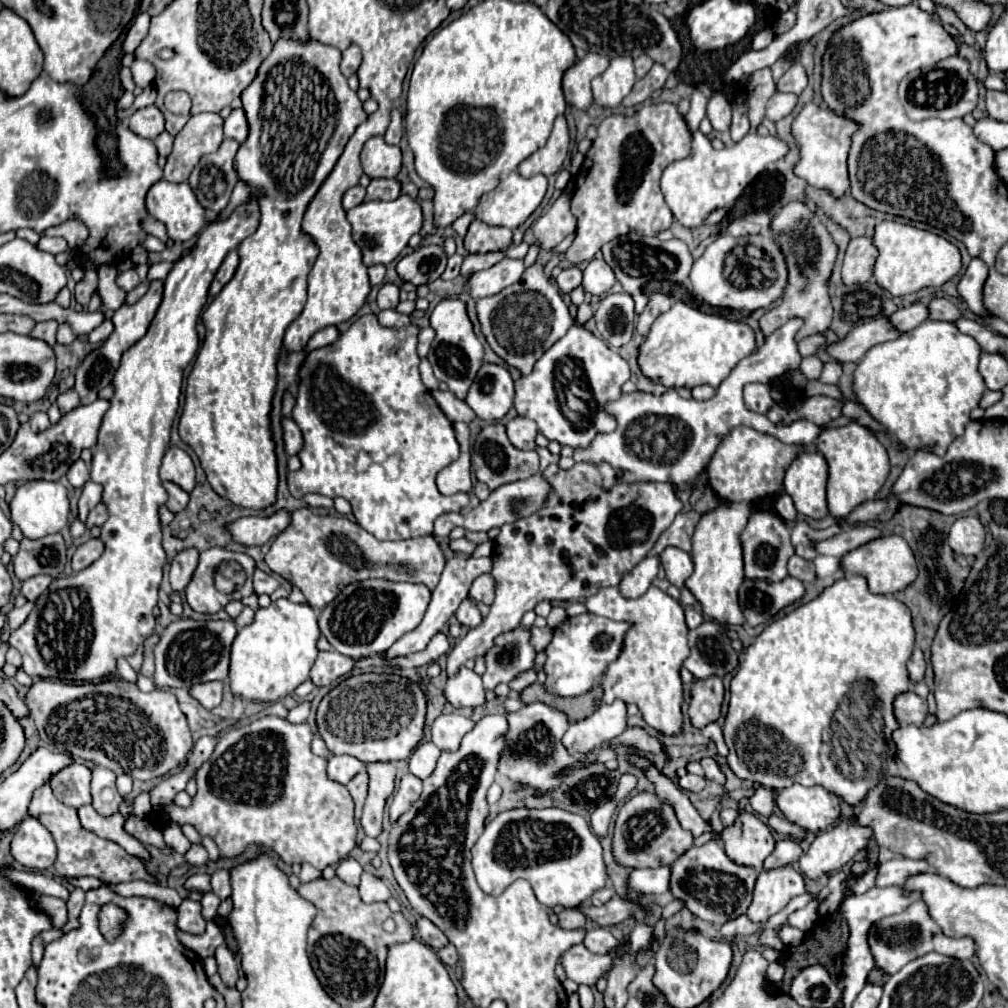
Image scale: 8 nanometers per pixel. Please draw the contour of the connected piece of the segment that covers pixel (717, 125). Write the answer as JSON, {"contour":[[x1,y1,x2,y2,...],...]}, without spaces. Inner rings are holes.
{"contour":[[721,90,713,92,713,96,709,98,709,104,707,104,707,118,711,120,715,130,719,130,719,132,729,130,729,126,731,126,731,102,725,96,725,92,721,92]]}

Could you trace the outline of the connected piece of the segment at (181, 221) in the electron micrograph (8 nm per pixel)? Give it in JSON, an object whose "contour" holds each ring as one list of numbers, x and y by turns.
{"contour":[[155,182,147,192,145,206,149,216,165,224,167,236,175,242,187,242,195,238,205,226,205,210,197,202,187,182]]}

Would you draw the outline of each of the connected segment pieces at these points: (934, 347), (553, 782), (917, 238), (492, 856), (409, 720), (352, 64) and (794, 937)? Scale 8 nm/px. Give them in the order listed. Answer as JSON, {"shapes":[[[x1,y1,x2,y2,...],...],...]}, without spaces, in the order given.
{"shapes":[[[925,320,915,330,871,348,855,368,853,392,857,396,857,402,879,424,883,424,907,450,929,448,937,454,943,454,947,446,959,434,963,434,965,424,971,420,971,410,977,408,985,392,985,382,977,370,979,356,979,344,971,336,961,334,953,322]],[[533,702,533,704,523,706,517,712,507,714,507,722,509,722,507,750,503,750,497,770,499,770,499,774,507,776,513,784,529,788,533,792,533,796,551,794,575,770,589,768,593,764,593,762,587,762,591,754,595,754,595,764,615,758,615,752,609,750,607,746,595,748,595,750,583,752,583,754,567,754,567,748,561,742,563,734,567,732,567,726,569,726,567,716,559,710,553,710,553,708,545,706,543,702]],[[899,222,877,224,873,242,879,250,873,276,877,284,887,292,891,292,893,296,913,294,925,286,943,286,961,270,961,254,955,244,933,232,919,230,909,224]],[[517,808,501,812,485,826,485,832,473,846,473,870,485,894,499,896,517,878,529,880,537,900,549,908,561,904,575,908,601,890,607,882,607,868,601,856,601,844,591,824,567,810]],[[359,674,343,680,321,700,317,708,317,730,333,756,349,754,365,764,397,762,409,758,423,738,425,706,427,702,421,688,401,676]],[[349,46,345,52,343,52,343,60,341,60,341,72,349,78,353,74,357,74,359,66,361,66,361,50,357,46]],[[785,924,781,925,777,935,786,947,797,947,803,940,803,932,801,930,795,930,795,928,787,927]]]}

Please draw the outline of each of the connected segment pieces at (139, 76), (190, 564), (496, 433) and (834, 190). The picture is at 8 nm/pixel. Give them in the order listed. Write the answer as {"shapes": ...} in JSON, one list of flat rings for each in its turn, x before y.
{"shapes":[[[135,60,135,62,131,64,131,74,133,74,133,82,135,82,139,88,145,88,145,86,149,86,149,84,153,82,153,78,155,78,155,68,153,68,149,62,145,62,145,60]],[[187,548,187,550,181,550,173,562,171,562,171,572,169,572,169,578,171,578,171,586,173,590,185,590,185,586,191,582,193,578,193,572,199,564,199,550,195,548]],[[489,424,477,436,477,442,475,442,473,454,471,454,471,468,479,482,487,484,489,490,497,490,499,486,505,486,505,484,517,482,517,480,525,480,525,478,531,478,533,474,537,474,539,472,539,454,535,450,525,452,525,450,515,448,507,438,505,424]],[[807,102,791,124,791,134,799,148,799,160,793,168,793,172,799,178,807,180,809,186,827,190,827,192,831,192,833,198,841,198,849,188,847,154,849,154,849,146,851,146,851,134,857,128,859,126,855,122,837,116,827,108,821,110,813,102]]]}

